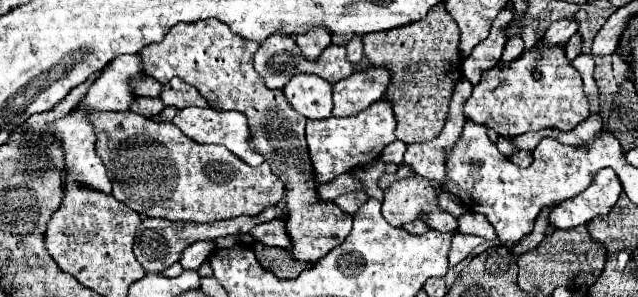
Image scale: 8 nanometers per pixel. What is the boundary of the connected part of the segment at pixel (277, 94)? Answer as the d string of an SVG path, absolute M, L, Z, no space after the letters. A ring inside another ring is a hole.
M204 19L204 21L198 21L198 23L174 25L160 43L146 45L144 49L140 49L138 55L142 59L142 71L146 75L154 77L156 81L168 83L172 77L178 77L184 83L194 85L214 109L218 109L218 111L240 111L240 113L246 115L248 127L250 127L252 149L266 159L266 163L272 167L272 173L276 177L280 177L286 185L286 203L288 203L288 209L290 209L288 219L286 219L286 233L292 241L290 255L298 261L316 263L330 249L338 247L346 239L346 235L352 229L352 217L348 213L344 213L342 209L338 209L338 205L334 205L330 201L318 201L318 195L316 195L318 183L314 181L312 163L310 163L310 155L308 155L306 139L304 139L306 117L302 117L298 111L292 109L292 105L286 101L282 89L268 89L264 85L262 77L254 71L252 57L258 51L258 47L260 45L256 41L248 41L248 39L232 33L226 23L222 23L218 19Z

